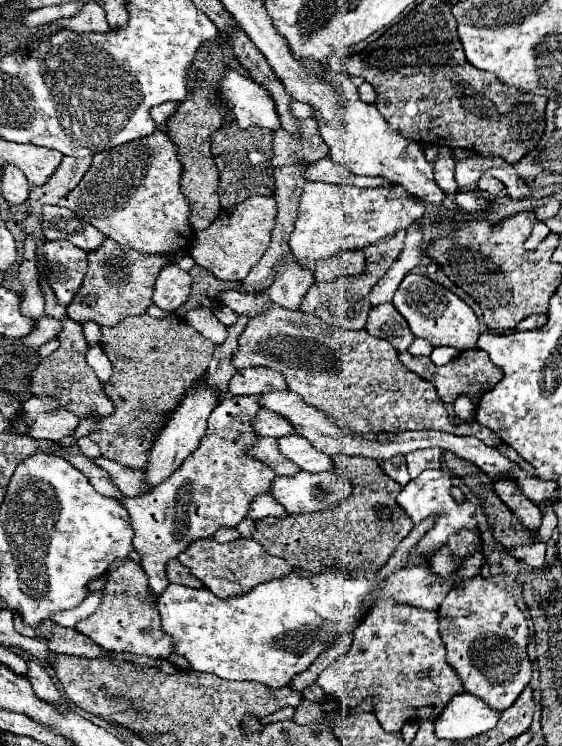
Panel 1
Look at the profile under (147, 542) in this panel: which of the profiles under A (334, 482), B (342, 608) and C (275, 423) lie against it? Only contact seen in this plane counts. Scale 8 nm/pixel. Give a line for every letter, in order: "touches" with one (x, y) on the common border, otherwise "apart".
A: touches (272, 484)
B: touches (164, 590)
C: touches (253, 423)

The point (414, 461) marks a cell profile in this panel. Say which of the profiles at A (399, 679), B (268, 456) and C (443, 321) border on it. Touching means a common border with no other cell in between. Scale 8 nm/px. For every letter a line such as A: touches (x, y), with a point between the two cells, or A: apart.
A: apart
B: apart
C: apart

